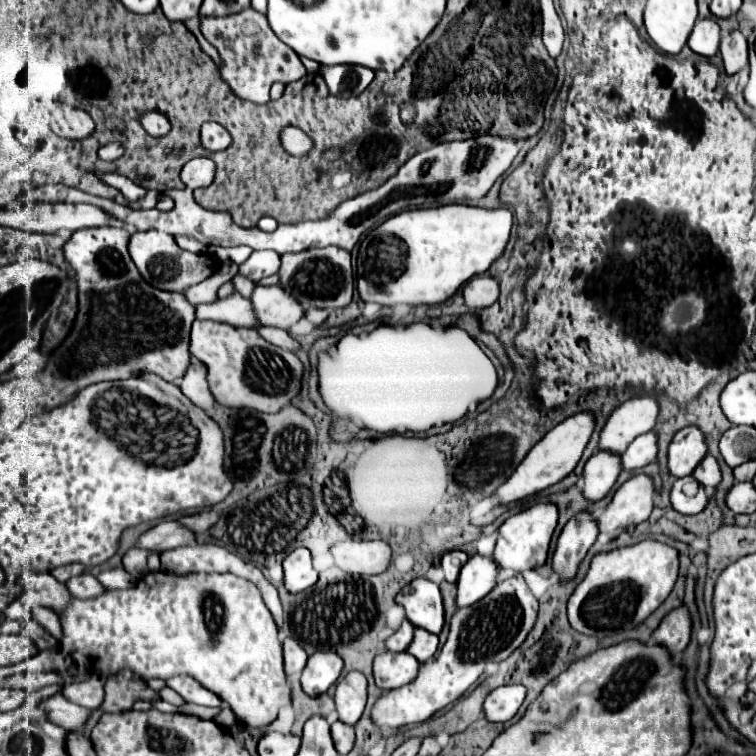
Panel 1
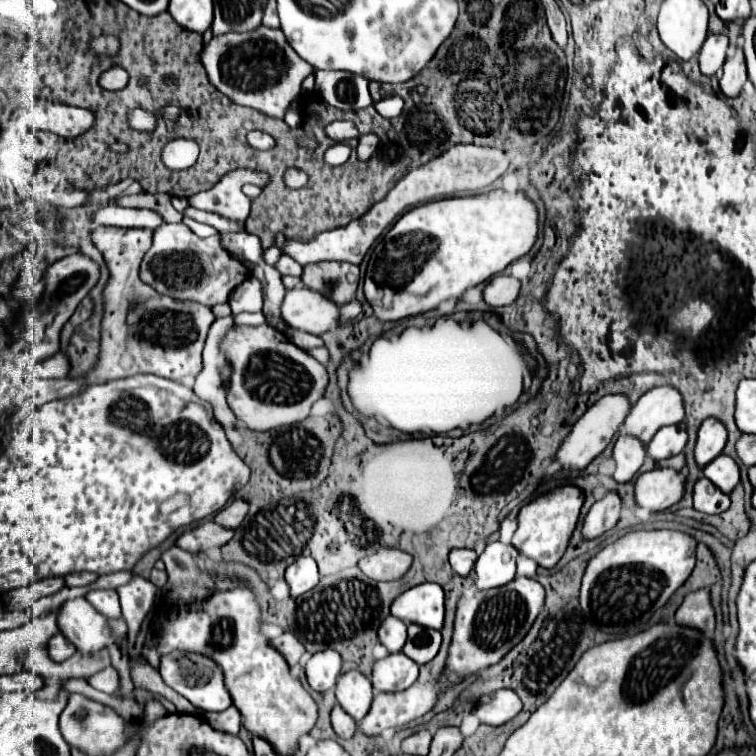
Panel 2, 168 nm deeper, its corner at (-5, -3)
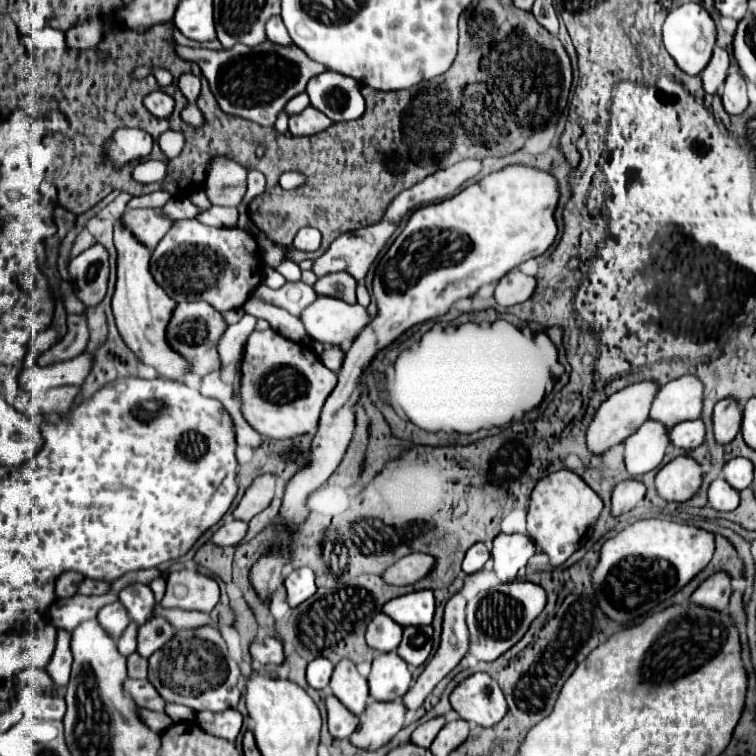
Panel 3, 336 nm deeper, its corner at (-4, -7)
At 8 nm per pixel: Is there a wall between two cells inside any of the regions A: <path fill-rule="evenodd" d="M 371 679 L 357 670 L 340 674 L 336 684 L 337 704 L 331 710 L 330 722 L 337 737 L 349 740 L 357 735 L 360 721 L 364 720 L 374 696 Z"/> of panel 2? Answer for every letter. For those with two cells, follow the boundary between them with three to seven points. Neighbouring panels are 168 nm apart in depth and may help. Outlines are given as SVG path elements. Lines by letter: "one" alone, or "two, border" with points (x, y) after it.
A: two, border (337, 704), (348, 714), (358, 724)

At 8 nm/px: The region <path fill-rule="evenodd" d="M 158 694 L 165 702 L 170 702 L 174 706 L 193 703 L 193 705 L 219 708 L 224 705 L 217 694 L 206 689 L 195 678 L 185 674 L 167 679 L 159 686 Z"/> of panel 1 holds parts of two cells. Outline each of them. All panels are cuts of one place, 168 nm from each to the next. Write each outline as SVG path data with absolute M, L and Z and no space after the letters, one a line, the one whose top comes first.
M189 675L172 676L164 684L168 688L175 690L177 694L180 694L186 703L212 708L219 708L224 705L224 702L221 701L221 698L218 698L217 694L206 689L205 686L202 686L195 678L189 677Z
M165 684L159 686L158 694L160 694L160 698L165 702L170 702L174 706L181 706L186 703L183 698L181 698L180 694L177 694L175 690L168 688Z

